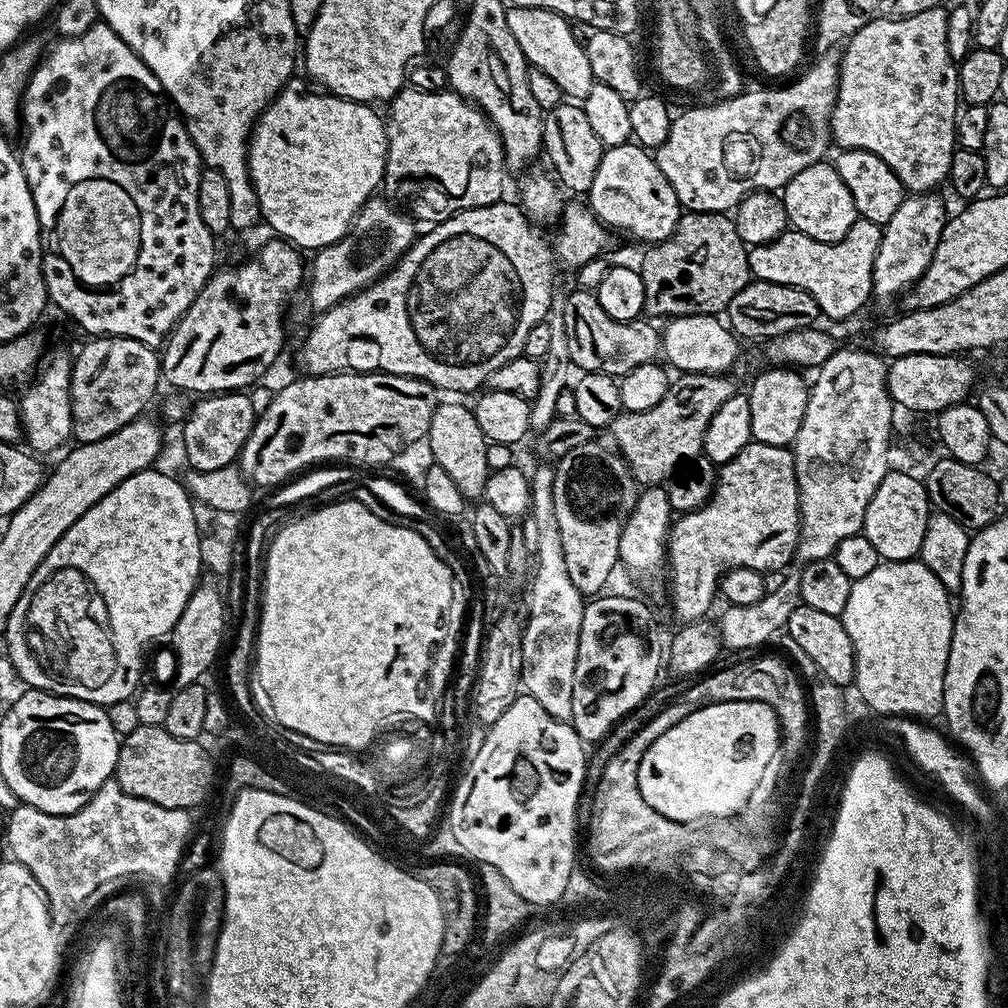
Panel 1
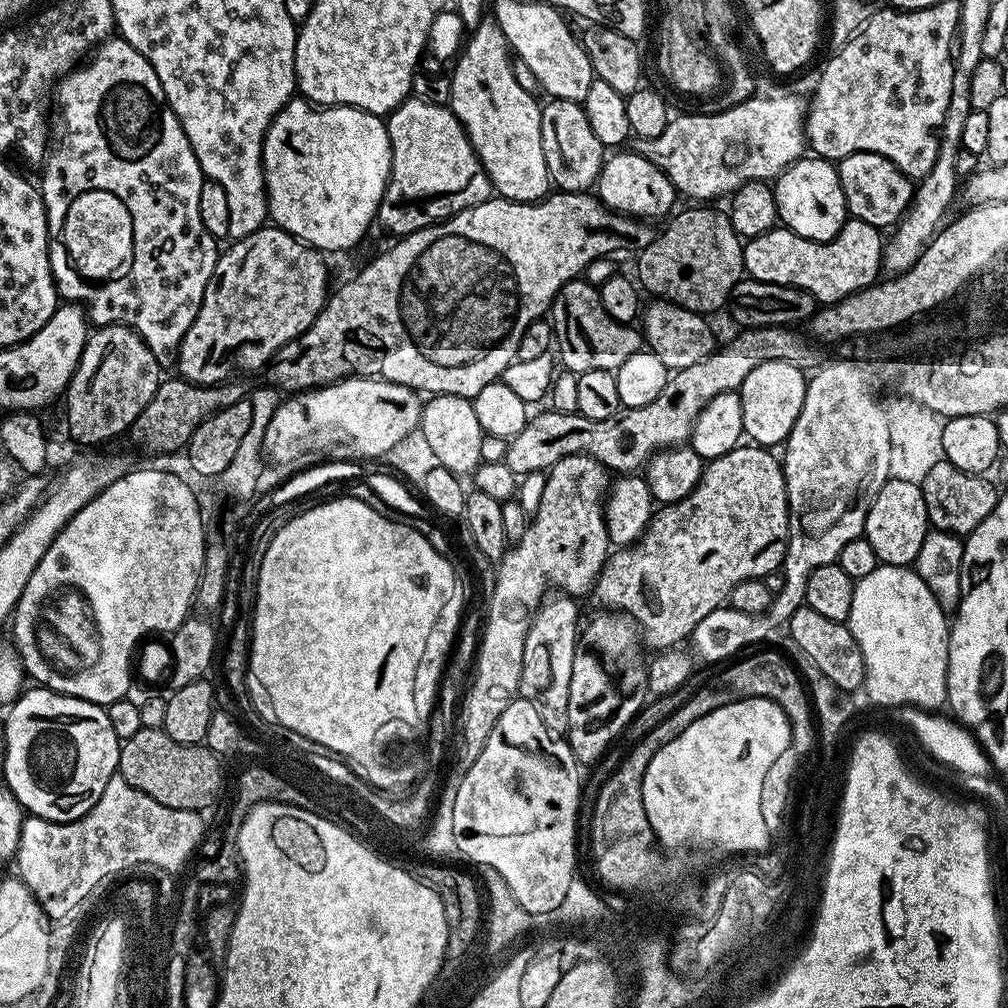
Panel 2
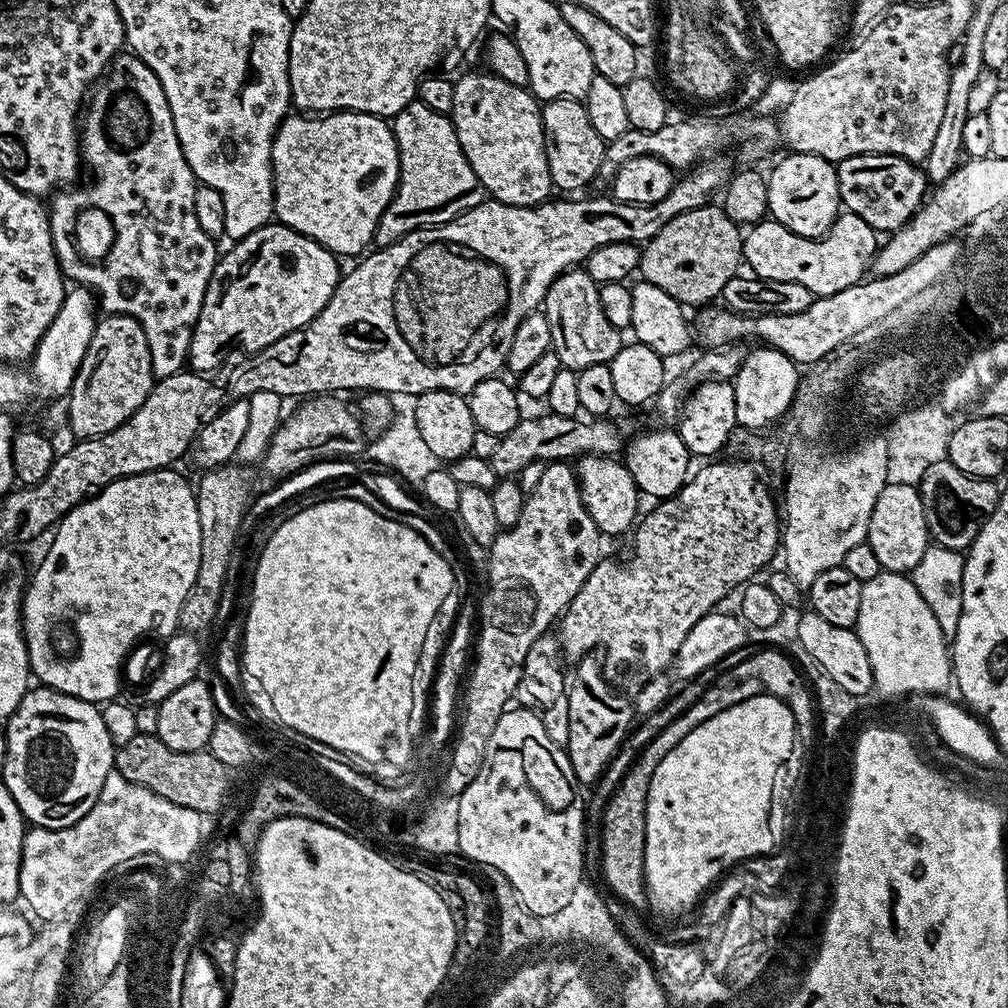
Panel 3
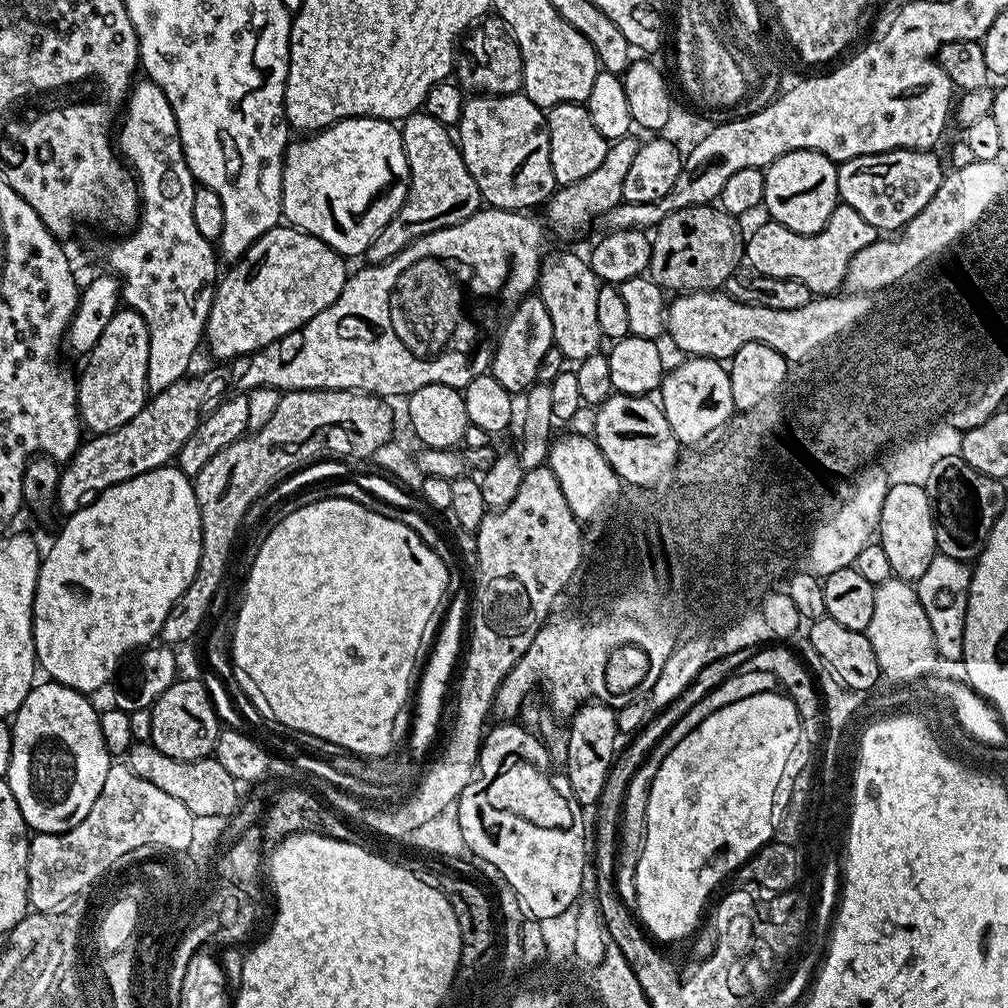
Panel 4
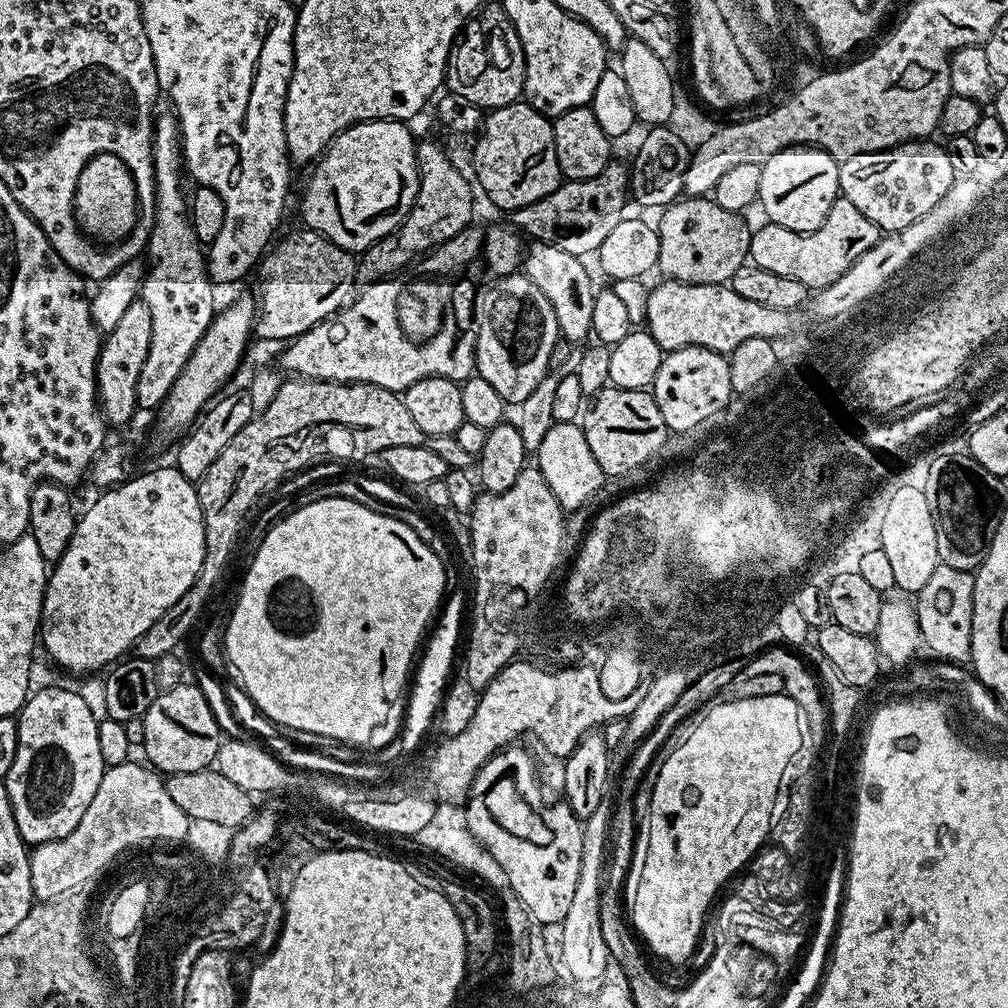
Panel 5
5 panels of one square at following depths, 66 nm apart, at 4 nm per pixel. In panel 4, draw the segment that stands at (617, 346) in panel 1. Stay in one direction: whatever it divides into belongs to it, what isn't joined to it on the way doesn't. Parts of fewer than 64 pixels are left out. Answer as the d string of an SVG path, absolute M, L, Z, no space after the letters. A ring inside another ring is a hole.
M572 252L547 253L541 260L537 291L540 300L550 314L552 339L570 362L579 362L595 355L604 337L598 326L597 290L600 281L593 273L591 263Z

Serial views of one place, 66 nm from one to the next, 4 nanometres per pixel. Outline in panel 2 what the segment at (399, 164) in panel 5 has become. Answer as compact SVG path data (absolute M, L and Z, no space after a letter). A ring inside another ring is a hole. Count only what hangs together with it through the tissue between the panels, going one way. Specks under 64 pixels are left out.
M293 98L272 120L264 139L264 188L268 192L268 215L275 227L312 245L321 253L352 248L377 219L390 178L392 147L387 123L363 108L317 106Z

